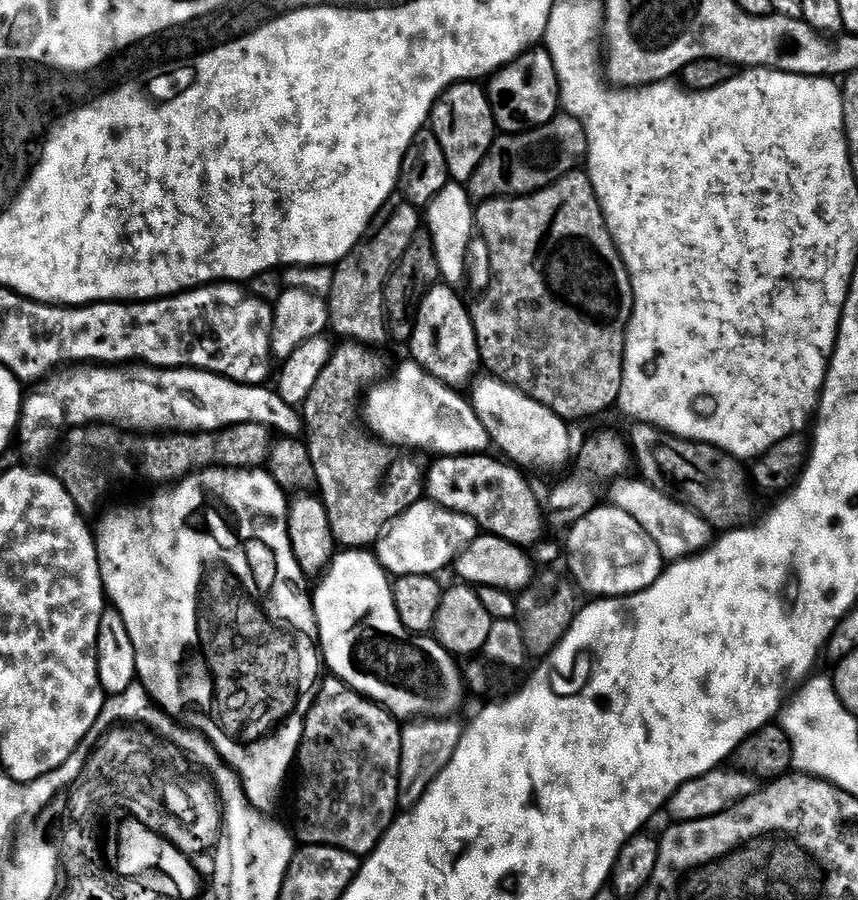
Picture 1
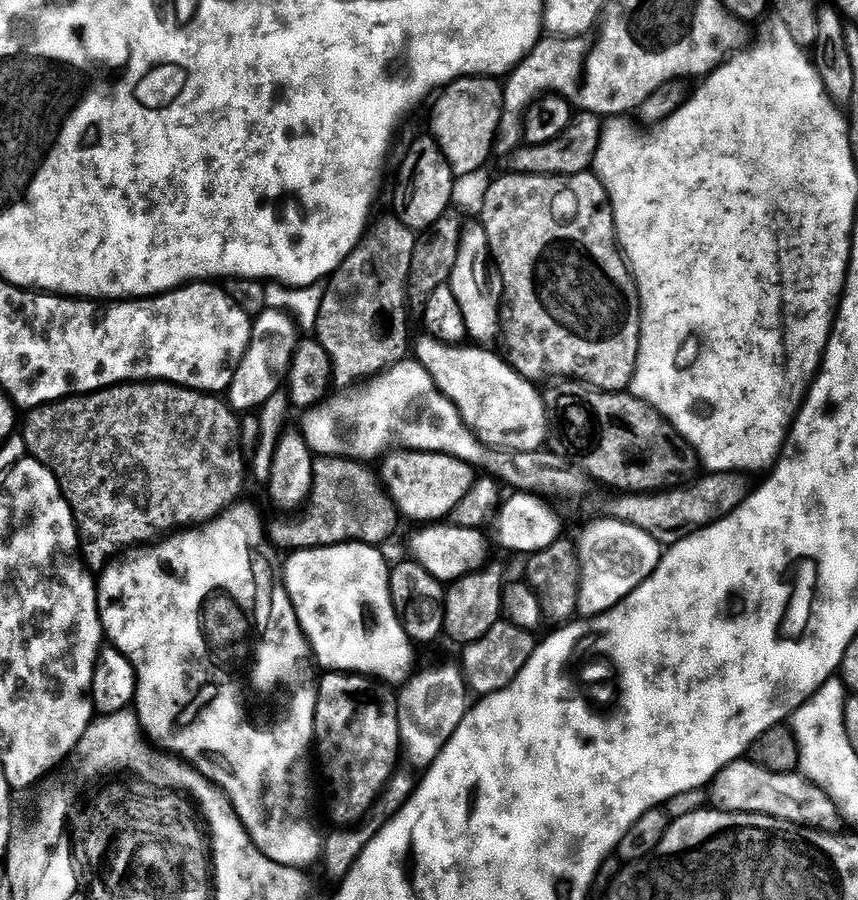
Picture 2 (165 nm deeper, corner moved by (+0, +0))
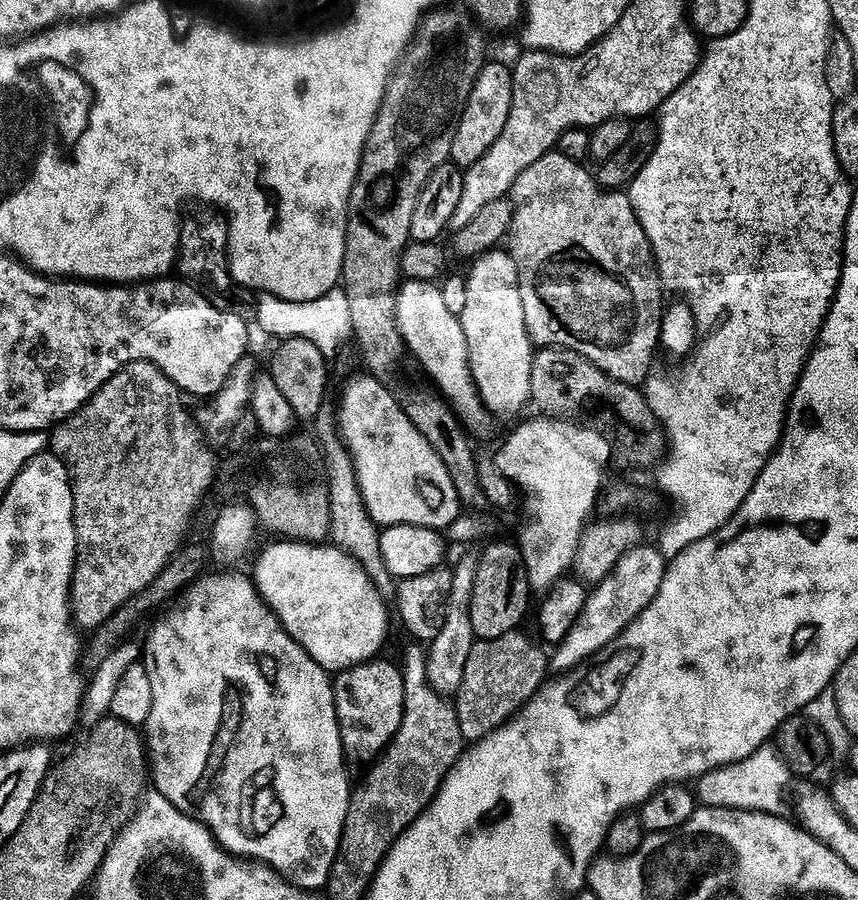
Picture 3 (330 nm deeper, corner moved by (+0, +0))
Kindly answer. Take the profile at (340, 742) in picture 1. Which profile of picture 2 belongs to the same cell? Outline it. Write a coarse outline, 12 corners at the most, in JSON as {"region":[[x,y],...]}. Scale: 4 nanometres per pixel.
{"region":[[319,677],[314,752],[337,825],[372,811],[402,760],[397,693]]}

